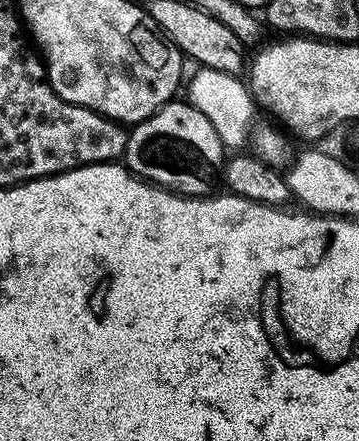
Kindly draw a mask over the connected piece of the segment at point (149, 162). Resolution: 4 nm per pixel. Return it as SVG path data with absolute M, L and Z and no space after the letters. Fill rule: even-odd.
M186 99L169 101L127 133L126 167L140 180L146 180L175 192L178 196L210 196L221 180L225 163L225 149L213 122L201 114Z

